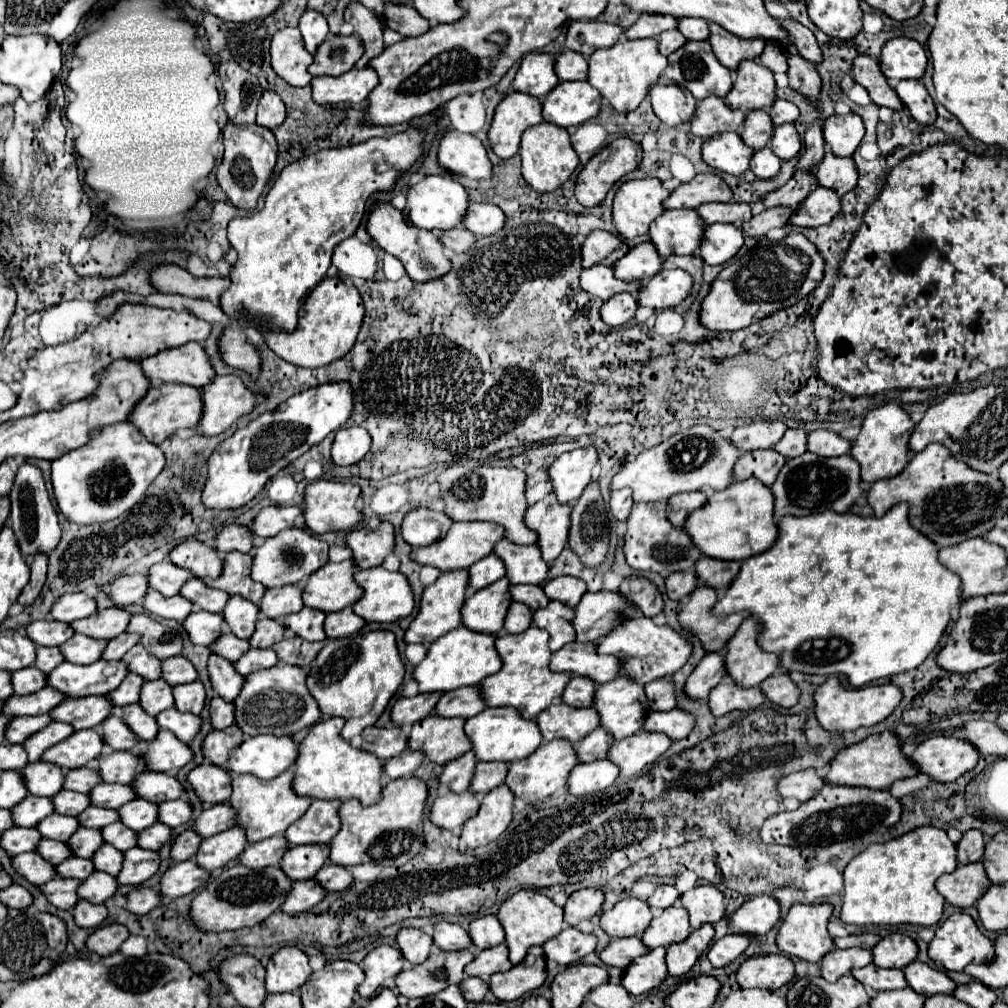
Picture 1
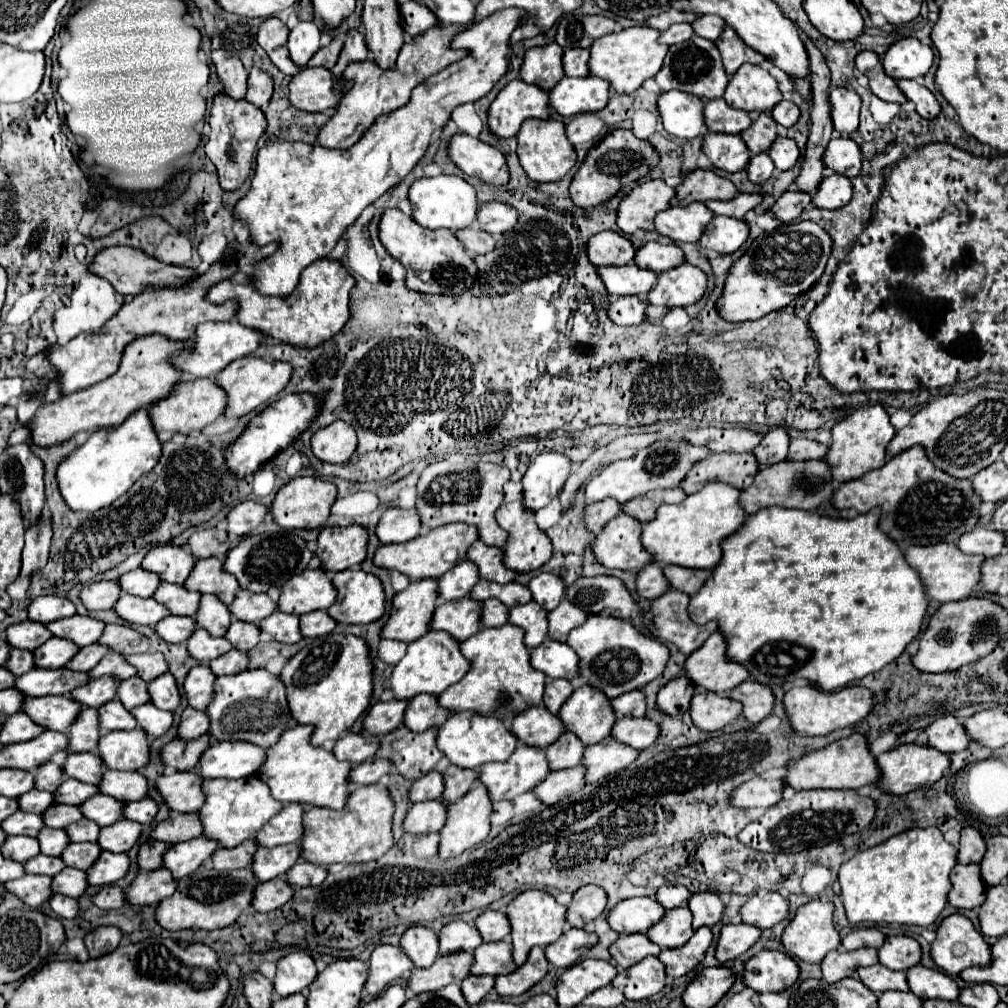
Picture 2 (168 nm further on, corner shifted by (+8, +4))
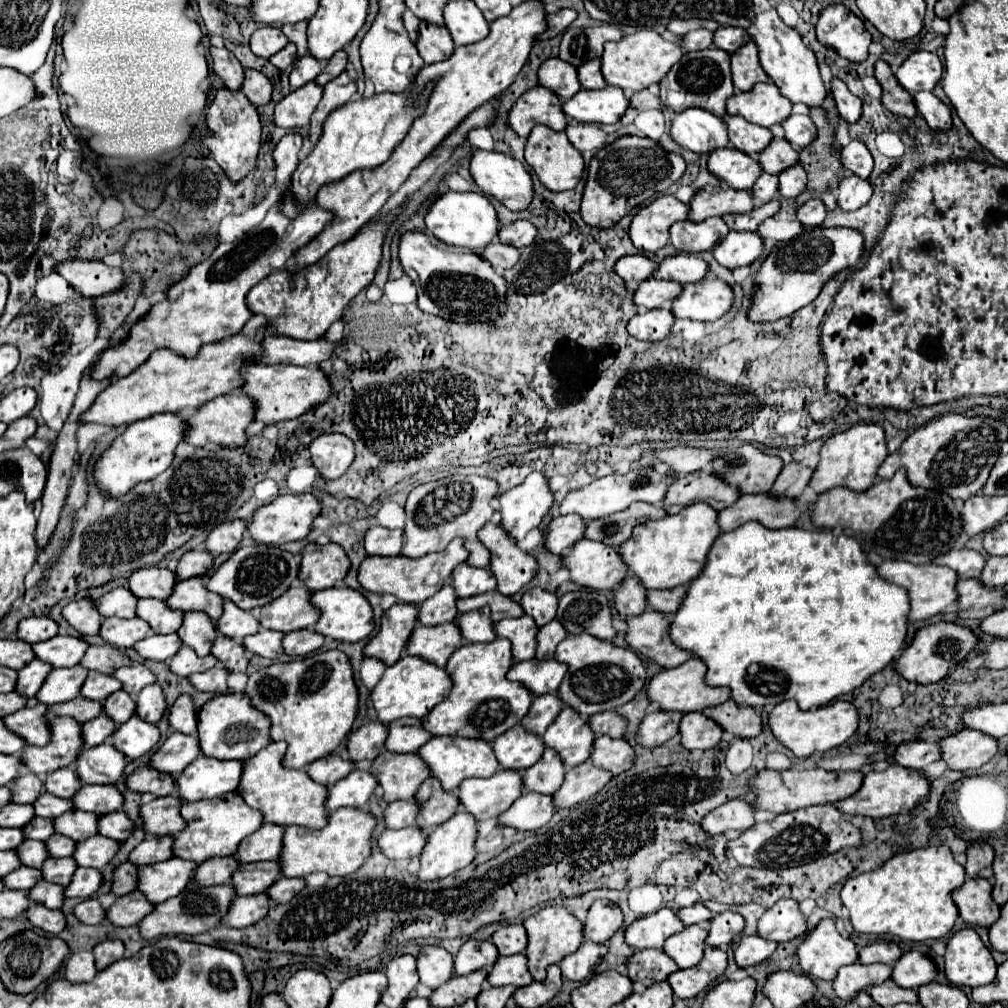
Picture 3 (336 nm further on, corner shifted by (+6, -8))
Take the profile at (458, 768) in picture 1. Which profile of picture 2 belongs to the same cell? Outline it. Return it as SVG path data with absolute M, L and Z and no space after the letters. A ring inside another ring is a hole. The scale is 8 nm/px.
M431 771L417 779L409 787L409 801L411 803L421 803L421 801L437 801L439 791L443 789L443 781L439 779L439 771Z

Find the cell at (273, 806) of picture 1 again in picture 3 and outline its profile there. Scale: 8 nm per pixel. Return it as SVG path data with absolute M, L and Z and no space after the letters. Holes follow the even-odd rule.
M237 791L213 799L203 799L197 803L183 803L181 815L187 819L187 827L175 837L173 851L175 857L189 859L195 863L203 863L213 857L235 855L241 841L253 835L253 831L257 831L263 825L261 811L253 811L253 807L249 807L241 799L241 795L237 795Z

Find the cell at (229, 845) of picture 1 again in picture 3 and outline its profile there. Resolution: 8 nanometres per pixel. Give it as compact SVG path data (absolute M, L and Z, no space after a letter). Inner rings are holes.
M167 859L163 863L141 867L139 871L139 891L151 903L167 901L179 895L189 879L193 879L197 871L197 863L185 863L185 859Z

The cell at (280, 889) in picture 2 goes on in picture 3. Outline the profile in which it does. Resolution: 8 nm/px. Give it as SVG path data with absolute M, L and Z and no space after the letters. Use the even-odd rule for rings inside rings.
M259 893L259 895L249 895L249 897L235 897L231 903L229 913L223 919L223 925L227 927L249 927L257 921L261 921L269 913L269 895Z

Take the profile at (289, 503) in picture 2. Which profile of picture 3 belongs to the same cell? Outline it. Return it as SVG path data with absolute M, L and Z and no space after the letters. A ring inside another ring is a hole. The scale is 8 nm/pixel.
M301 493L301 495L279 495L273 503L259 507L251 521L249 531L251 537L261 545L283 545L289 541L301 541L309 535L313 521L321 515L323 503L313 493Z

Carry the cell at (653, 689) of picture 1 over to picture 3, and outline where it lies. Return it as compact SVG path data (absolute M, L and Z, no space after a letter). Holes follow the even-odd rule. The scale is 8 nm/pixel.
M605 711L589 717L589 725L597 735L609 735L609 737L623 737L627 729L627 719L615 711Z

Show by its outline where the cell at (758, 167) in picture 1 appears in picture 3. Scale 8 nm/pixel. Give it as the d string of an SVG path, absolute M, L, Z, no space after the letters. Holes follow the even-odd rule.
M765 171L761 173L761 179L757 179L757 183L751 189L753 197L759 203L767 203L777 195L777 175L767 175Z

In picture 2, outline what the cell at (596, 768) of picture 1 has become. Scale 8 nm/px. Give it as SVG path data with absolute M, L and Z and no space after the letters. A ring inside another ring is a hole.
M573 767L567 771L551 771L537 787L531 791L537 795L537 799L545 805L555 805L569 795L577 793L579 787L583 787L583 767Z

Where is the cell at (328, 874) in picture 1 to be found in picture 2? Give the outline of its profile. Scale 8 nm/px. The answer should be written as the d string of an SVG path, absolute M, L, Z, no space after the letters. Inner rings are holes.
M305 861L295 863L285 873L285 881L289 885L297 885L297 887L319 885L319 883L323 883L325 877L327 877L327 869L325 867L319 867L319 865L313 865L313 863L305 863Z

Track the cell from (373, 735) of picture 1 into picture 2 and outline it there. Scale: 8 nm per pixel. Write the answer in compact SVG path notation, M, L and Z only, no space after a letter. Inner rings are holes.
M345 733L339 741L335 741L333 755L339 761L349 761L351 765L363 763L367 759L373 759L375 747L379 747L379 737L367 735L367 733Z

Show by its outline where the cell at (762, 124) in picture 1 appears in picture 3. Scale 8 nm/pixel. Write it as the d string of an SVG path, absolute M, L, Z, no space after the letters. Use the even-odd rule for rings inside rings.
M775 137L773 143L769 143L769 147L765 151L757 153L757 161L761 163L763 171L777 175L783 169L795 165L799 161L799 157L797 157L797 151L789 145L789 141Z

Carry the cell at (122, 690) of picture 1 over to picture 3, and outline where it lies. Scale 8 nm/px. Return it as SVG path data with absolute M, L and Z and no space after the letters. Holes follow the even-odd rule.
M77 695L75 699L71 701L65 701L65 703L59 703L59 705L51 705L49 711L57 717L73 717L77 719L79 723L87 723L91 719L95 719L97 715L103 713L103 705L99 701L93 701L93 699L85 699L83 695Z

